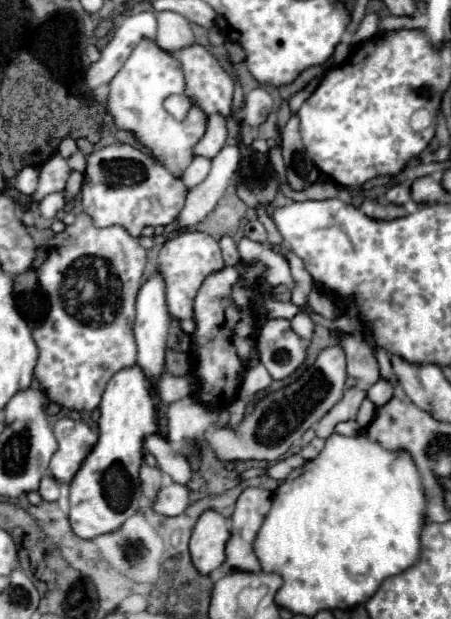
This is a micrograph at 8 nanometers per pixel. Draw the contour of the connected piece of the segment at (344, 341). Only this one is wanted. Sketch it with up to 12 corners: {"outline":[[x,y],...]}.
{"outline":[[351,334],[339,344],[347,352],[347,374],[363,386],[379,380],[369,344]]}

